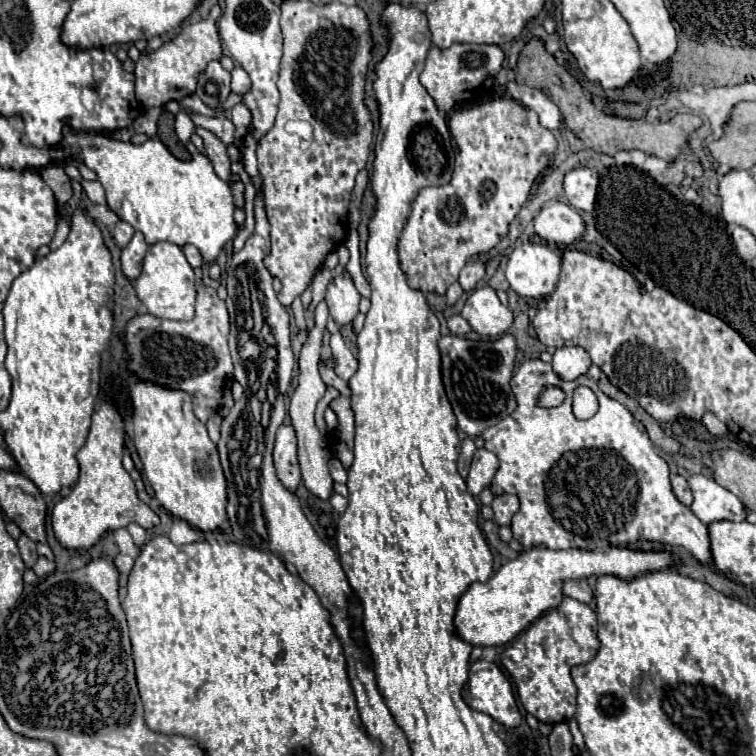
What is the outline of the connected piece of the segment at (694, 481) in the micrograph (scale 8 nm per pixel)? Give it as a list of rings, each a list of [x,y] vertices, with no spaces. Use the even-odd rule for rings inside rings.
[[[702,473],[688,479],[694,493],[692,513],[706,525],[716,521],[744,521],[748,517],[746,505],[728,489],[720,487],[712,477]]]

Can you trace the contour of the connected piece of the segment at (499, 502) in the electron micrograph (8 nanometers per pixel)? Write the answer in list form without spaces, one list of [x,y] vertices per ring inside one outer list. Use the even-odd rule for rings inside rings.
[[[498,495],[492,501],[494,521],[498,525],[510,525],[510,519],[518,509],[520,509],[520,503],[518,503],[516,495]]]

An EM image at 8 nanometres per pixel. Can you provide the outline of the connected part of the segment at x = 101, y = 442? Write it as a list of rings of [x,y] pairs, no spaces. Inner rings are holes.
[[[100,403],[92,415],[90,435],[76,455],[80,477],[72,491],[62,497],[52,511],[52,529],[64,549],[90,549],[100,541],[104,533],[126,527],[132,521],[144,529],[154,529],[160,523],[158,515],[138,499],[134,481],[122,467],[122,451],[124,421],[112,405]]]

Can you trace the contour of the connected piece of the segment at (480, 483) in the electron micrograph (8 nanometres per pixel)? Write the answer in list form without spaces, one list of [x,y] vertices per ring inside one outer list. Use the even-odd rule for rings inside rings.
[[[478,449],[474,453],[472,465],[470,465],[470,471],[468,471],[468,477],[466,477],[468,491],[474,497],[480,495],[480,491],[490,485],[490,481],[494,479],[496,467],[498,467],[498,459],[496,459],[494,453],[490,453],[486,449]]]

